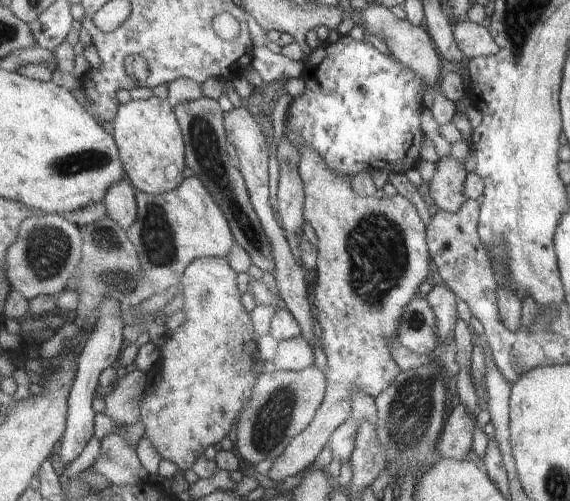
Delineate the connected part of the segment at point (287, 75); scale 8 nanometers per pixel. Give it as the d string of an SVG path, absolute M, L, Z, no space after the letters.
M254 46L251 67L258 73L263 83L279 79L297 79L301 76L304 63L291 60L283 54L275 53L268 46Z

